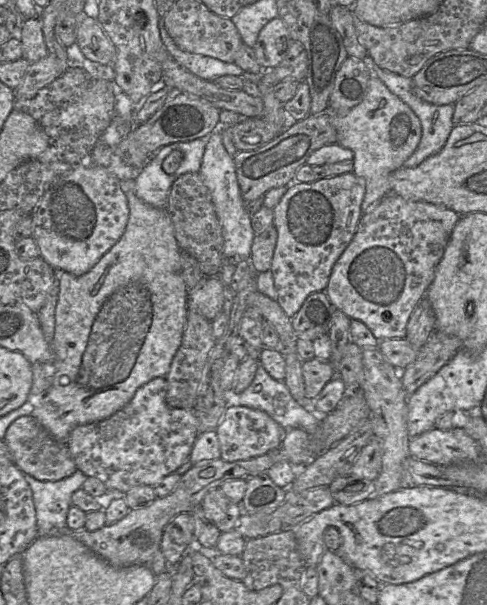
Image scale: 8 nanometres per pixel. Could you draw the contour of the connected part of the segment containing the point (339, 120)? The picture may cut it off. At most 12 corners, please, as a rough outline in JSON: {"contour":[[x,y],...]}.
{"contour":[[377,75],[331,112],[365,180],[362,215],[391,193],[422,126]]}

